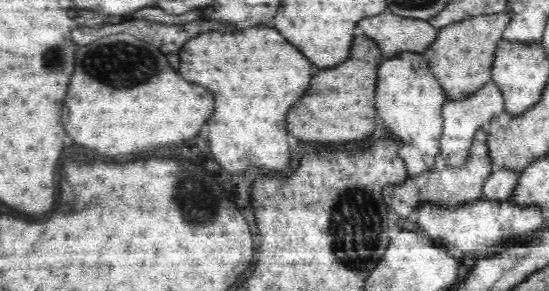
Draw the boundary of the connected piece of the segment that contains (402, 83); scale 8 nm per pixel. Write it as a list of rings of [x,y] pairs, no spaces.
[[[403,51],[395,53],[394,57],[384,59],[378,68],[378,81],[376,82],[375,109],[377,116],[389,127],[391,133],[399,138],[401,144],[412,144],[419,148],[426,166],[437,164],[440,159],[440,138],[442,135],[443,119],[442,109],[446,96],[431,72],[428,62],[421,54]]]

